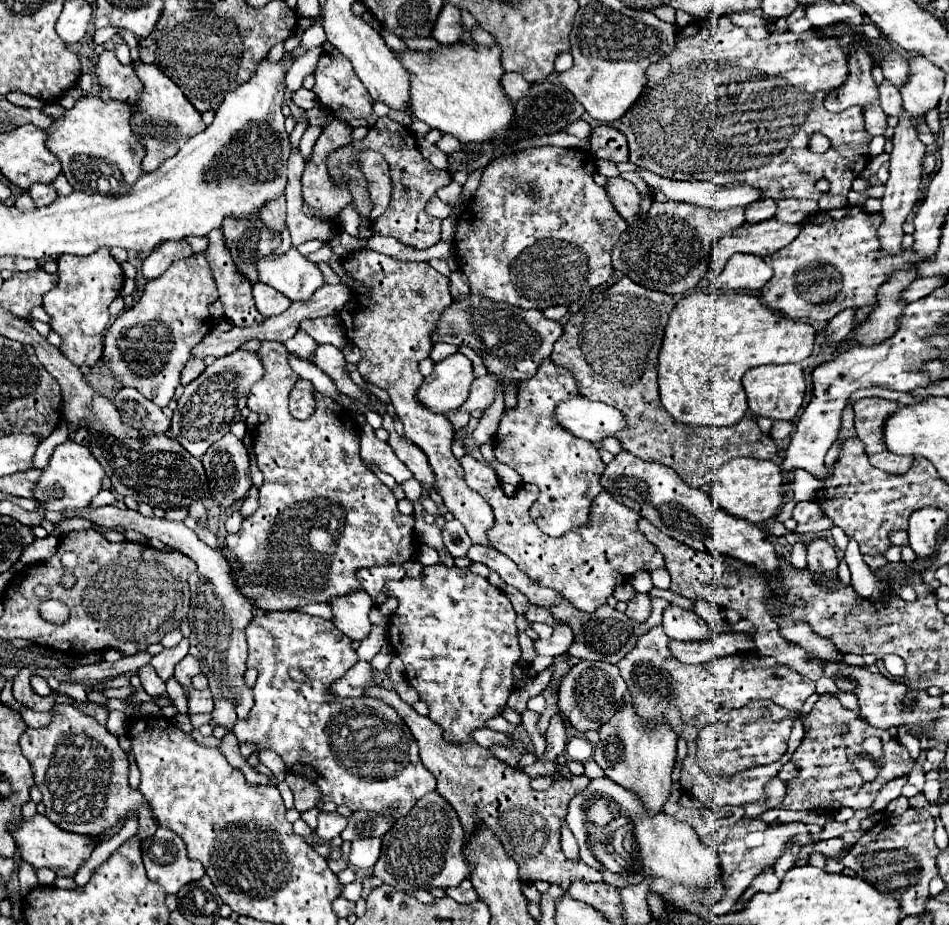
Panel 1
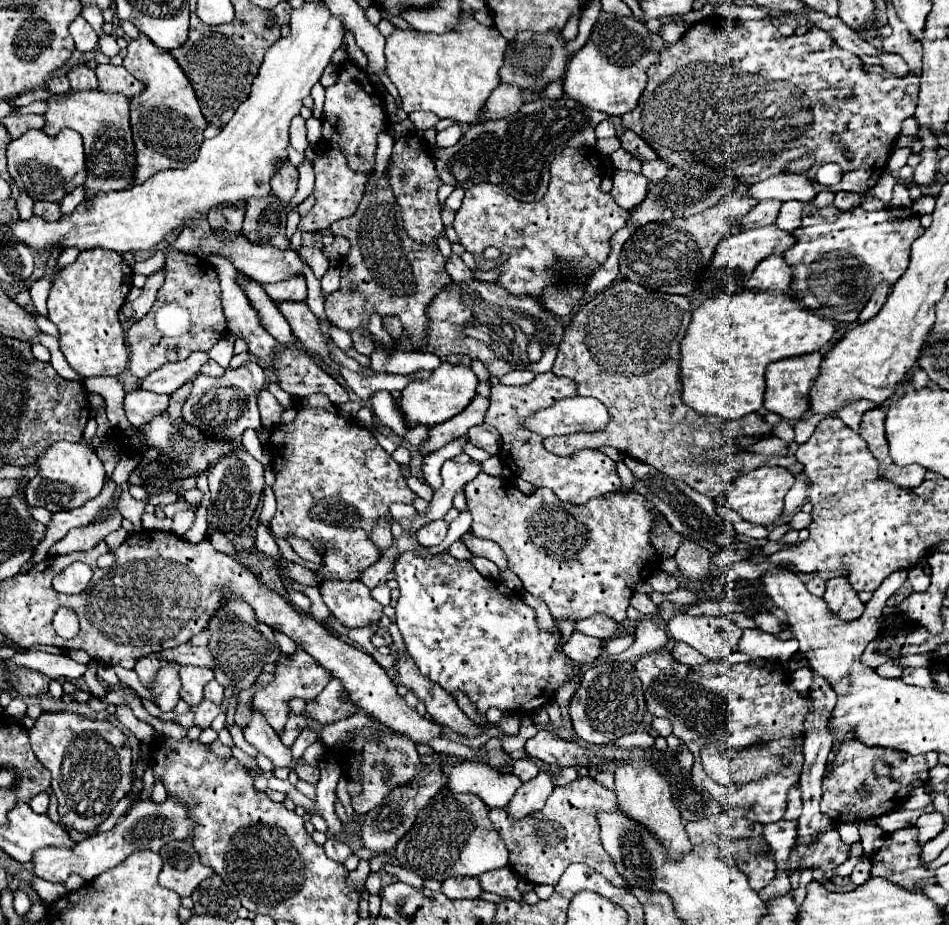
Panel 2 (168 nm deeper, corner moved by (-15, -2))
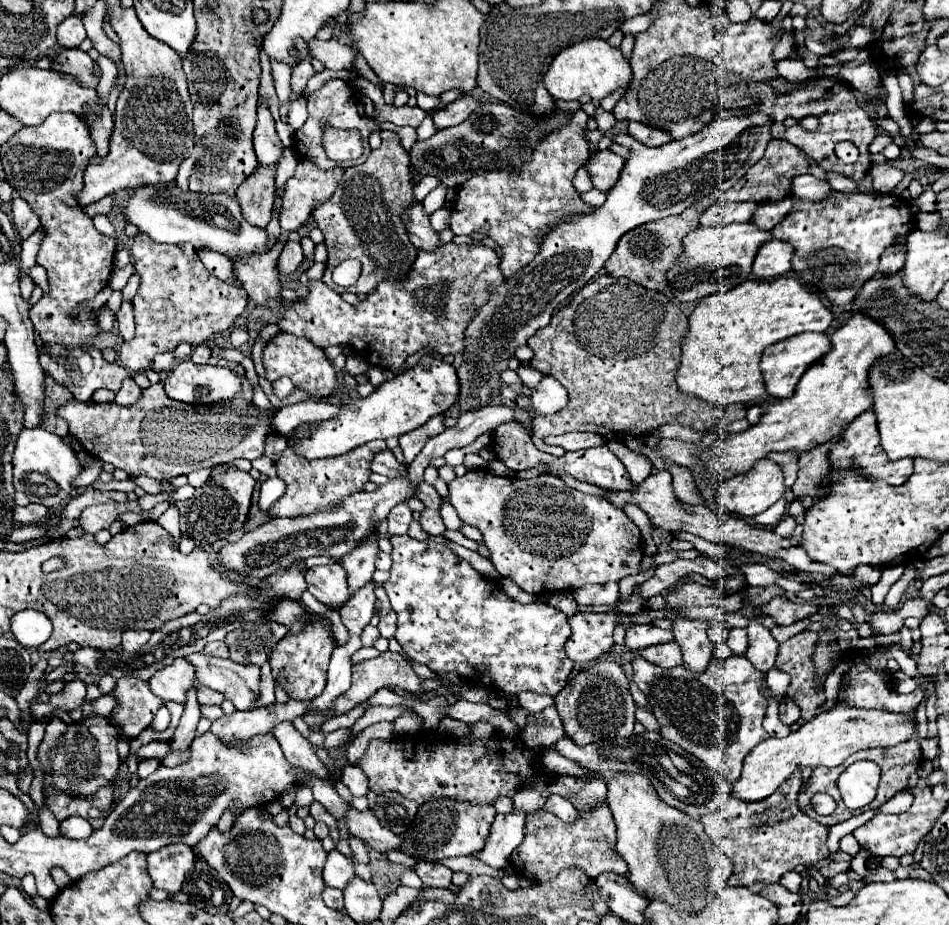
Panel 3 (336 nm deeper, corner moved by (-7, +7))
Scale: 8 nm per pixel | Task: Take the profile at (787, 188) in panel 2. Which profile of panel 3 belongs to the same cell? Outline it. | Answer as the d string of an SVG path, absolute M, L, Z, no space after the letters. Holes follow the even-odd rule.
M810 173L796 175L790 179L790 193L798 199L806 201L820 201L820 197L828 197L834 189L828 185L826 179L816 179Z

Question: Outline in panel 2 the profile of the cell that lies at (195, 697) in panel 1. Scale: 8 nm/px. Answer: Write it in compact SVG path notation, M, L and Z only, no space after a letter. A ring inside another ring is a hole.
M202 700L202 702L194 708L194 726L206 730L218 714L220 714L220 708L218 708L214 702Z

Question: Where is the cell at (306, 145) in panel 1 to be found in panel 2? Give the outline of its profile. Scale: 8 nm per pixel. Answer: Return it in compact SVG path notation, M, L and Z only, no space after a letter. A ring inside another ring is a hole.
M308 118L306 120L306 134L308 134L310 144L318 144L318 140L322 136L322 122L316 118Z

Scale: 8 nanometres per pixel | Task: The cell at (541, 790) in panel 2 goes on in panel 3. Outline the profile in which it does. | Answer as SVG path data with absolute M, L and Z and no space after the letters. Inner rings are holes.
M514 807L506 815L498 813L492 823L488 841L480 851L480 855L476 857L496 869L508 867L508 857L524 841L524 825L526 825L526 813L522 809Z

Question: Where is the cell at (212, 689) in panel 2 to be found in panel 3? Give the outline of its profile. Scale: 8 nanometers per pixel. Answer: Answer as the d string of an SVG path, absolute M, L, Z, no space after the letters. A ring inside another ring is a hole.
M204 685L196 687L196 697L198 697L200 705L220 705L224 701L222 693L216 693L214 689L208 689Z

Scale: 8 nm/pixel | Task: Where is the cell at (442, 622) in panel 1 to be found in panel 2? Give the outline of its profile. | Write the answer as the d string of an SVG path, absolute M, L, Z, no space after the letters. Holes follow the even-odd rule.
M404 552L396 562L396 582L398 582L398 590L400 590L400 598L398 598L398 604L396 604L396 624L400 628L400 634L404 638L408 654L414 658L420 672L426 678L430 678L432 682L438 682L446 692L454 694L456 690L462 690L472 700L472 704L478 708L480 714L486 714L488 708L498 708L502 712L532 712L532 710L542 708L544 704L548 704L552 700L550 696L556 694L560 686L574 680L574 664L572 664L572 660L566 658L558 650L558 644L562 642L562 636L542 630L538 626L538 622L536 622L536 612L530 606L526 606L522 602L522 598L514 590L510 590L500 580L484 578L468 560L456 560L448 552L438 554L438 556L428 556L428 558L420 556L420 554L414 554L414 552Z

